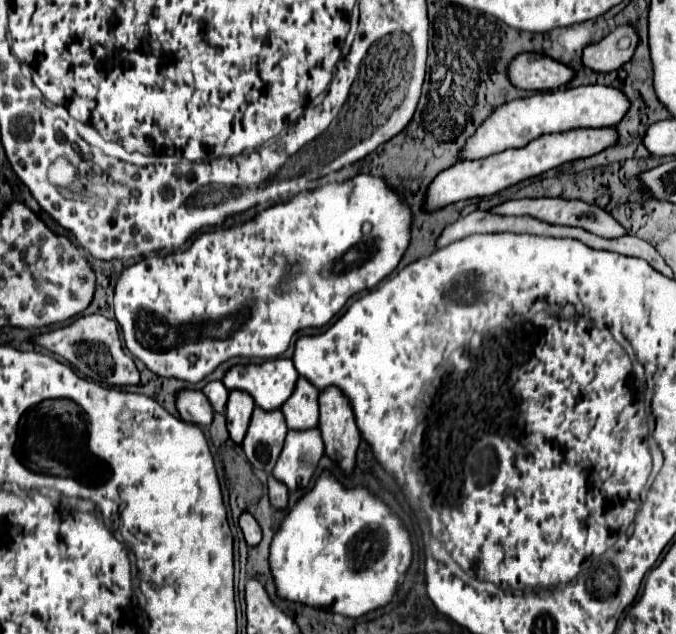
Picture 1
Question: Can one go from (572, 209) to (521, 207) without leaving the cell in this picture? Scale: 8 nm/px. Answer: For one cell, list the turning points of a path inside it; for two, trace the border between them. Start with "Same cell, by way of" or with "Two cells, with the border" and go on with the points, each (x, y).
Same cell, by way of (525, 206)

